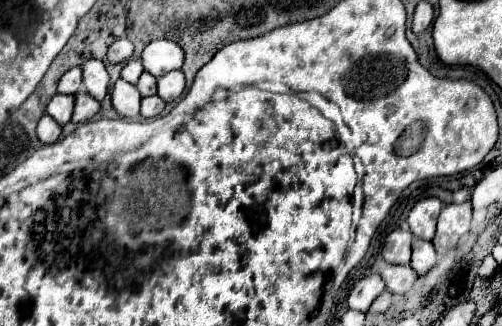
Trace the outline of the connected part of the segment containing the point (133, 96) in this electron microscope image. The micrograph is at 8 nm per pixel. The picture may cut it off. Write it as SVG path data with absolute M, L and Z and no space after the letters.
M117 80L113 90L111 90L111 104L117 110L117 114L125 116L125 118L135 118L139 116L139 92L133 84L125 82L125 80Z

